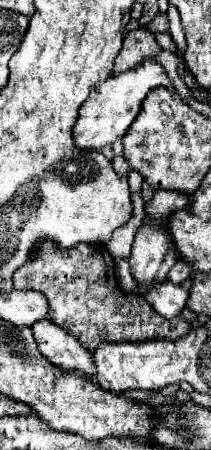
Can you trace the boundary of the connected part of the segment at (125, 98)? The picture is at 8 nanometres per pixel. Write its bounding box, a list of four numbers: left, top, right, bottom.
[72,60,174,150]

